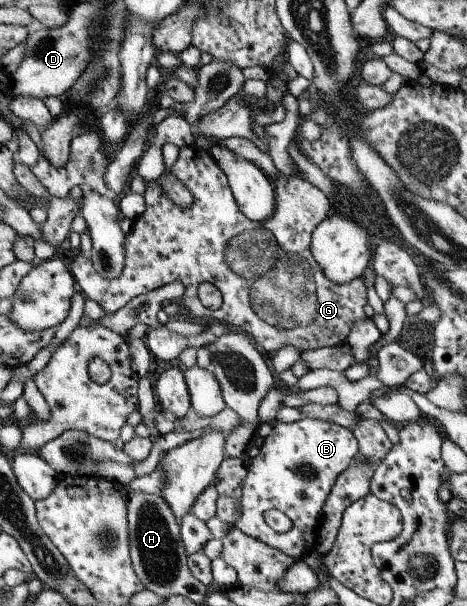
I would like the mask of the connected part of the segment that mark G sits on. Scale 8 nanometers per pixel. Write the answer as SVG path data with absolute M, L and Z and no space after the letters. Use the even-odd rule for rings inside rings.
M194 143L177 150L178 156L170 172L191 192L192 204L188 208L180 208L165 197L156 180L146 183L143 193L145 211L132 220L123 240L122 274L114 280L105 280L95 273L89 258L85 259L79 254L70 271L76 290L99 305L104 314L112 314L139 294L153 291L171 282L179 282L184 287L182 296L176 301L182 310L181 317L211 317L217 322L225 323L231 331L247 333L254 345L267 353L277 351L283 345L292 345L299 353L323 346L343 345L351 324L367 318L363 311L366 304L366 287L360 277L344 284L329 281L311 255L312 231L332 211L327 196L307 180L279 174L272 181L274 208L271 215L262 222L251 221L241 213L233 199L227 178L208 154L208 150ZM203 281L215 285L222 295L222 306L215 311L201 306L197 300L197 285Z

